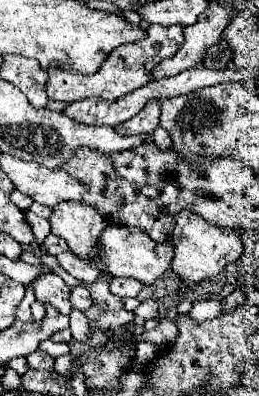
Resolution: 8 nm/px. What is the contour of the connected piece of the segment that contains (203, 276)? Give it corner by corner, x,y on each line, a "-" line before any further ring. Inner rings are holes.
179,212
175,218
175,234
171,236
173,244
173,260
171,270
181,278
185,288
193,288
213,276
219,276
221,270
235,262
241,256
241,234
239,232
223,232
213,224
207,224
201,216
191,212

